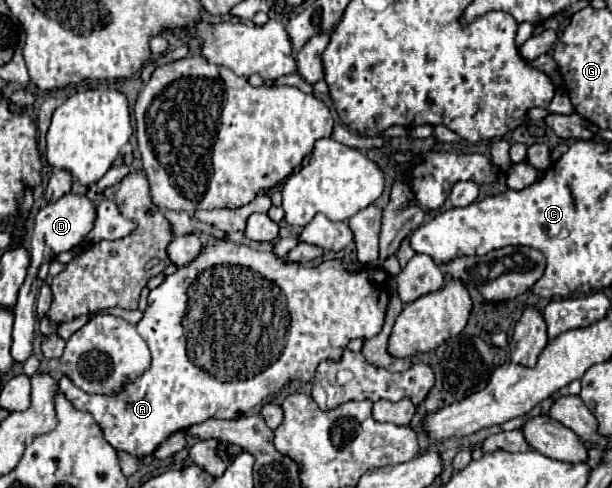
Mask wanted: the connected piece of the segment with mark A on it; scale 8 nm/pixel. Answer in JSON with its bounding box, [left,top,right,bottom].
[59,242,391,460]

